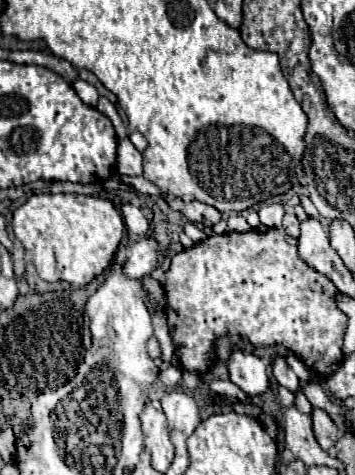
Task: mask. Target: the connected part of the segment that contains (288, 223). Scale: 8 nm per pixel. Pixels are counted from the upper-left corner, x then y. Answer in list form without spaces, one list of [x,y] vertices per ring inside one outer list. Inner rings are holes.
[[[287,212],[285,218],[283,218],[283,230],[293,236],[293,238],[299,238],[299,220],[293,212]]]

